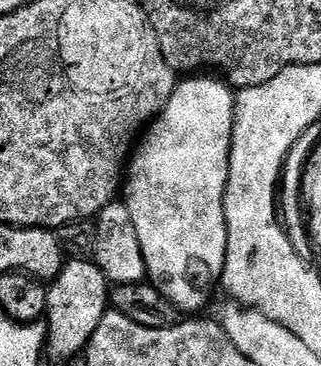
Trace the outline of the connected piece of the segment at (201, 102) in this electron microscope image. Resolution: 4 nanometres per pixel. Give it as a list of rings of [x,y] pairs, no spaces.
[[[190,76],[179,81],[166,107],[141,135],[124,174],[124,201],[132,212],[136,236],[140,236],[146,277],[180,312],[205,311],[202,309],[222,277],[228,248],[224,196],[230,175],[235,97],[235,91],[218,76]]]

